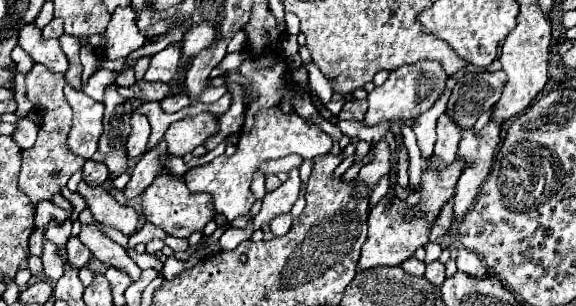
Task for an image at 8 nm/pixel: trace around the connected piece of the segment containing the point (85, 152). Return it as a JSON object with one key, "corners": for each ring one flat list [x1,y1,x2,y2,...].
{"corners":[[66,86,64,94,74,112,72,128,68,134,68,148,72,154,90,160,92,154,98,150,104,104,92,100,88,94,80,90,74,90,72,86]]}

